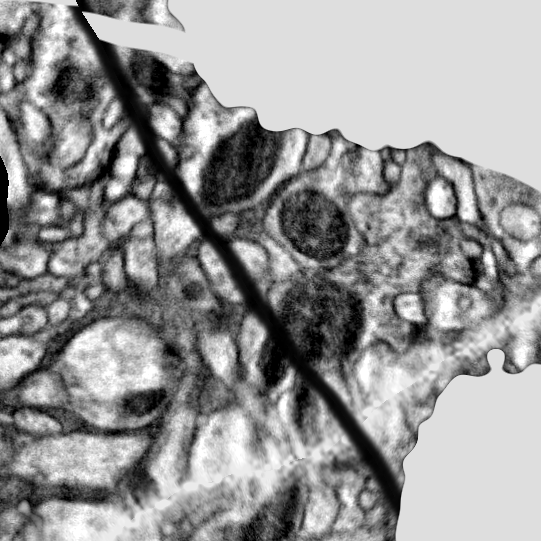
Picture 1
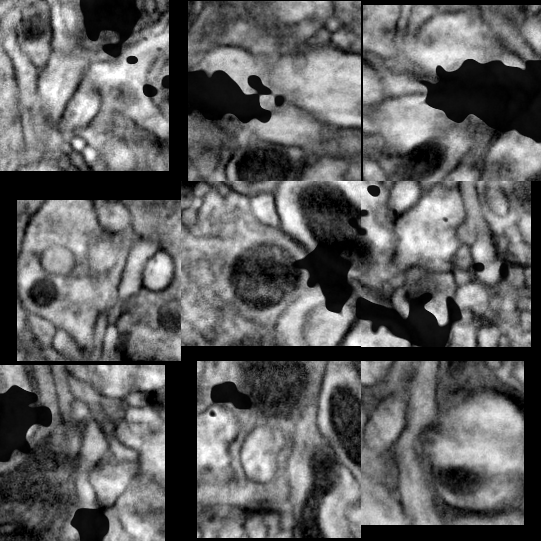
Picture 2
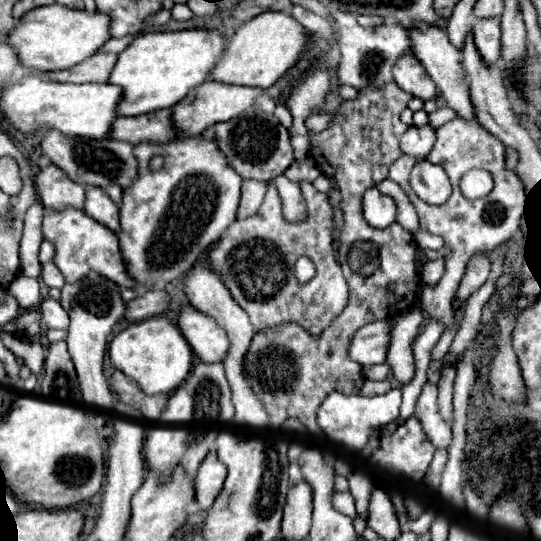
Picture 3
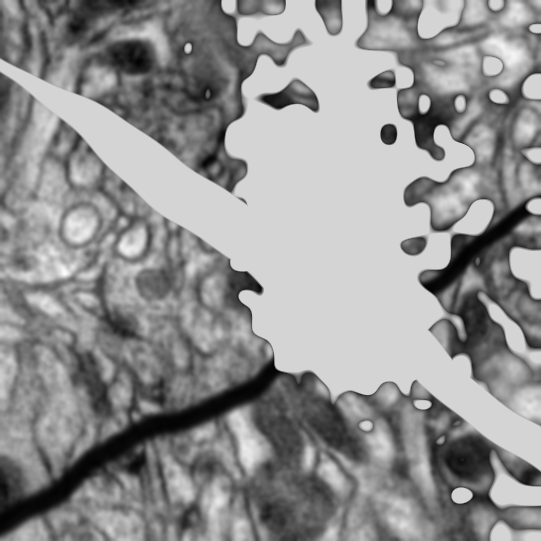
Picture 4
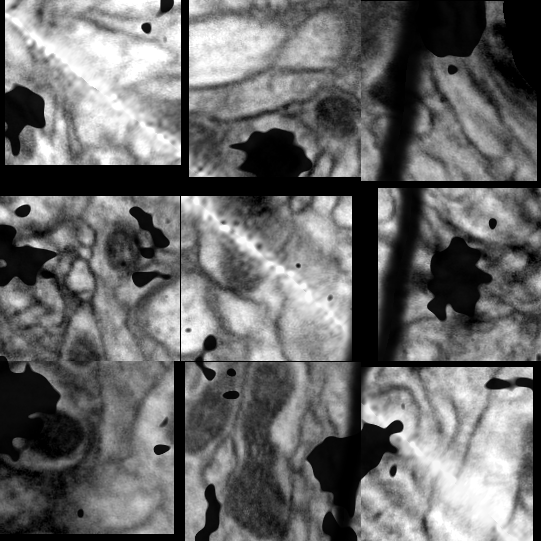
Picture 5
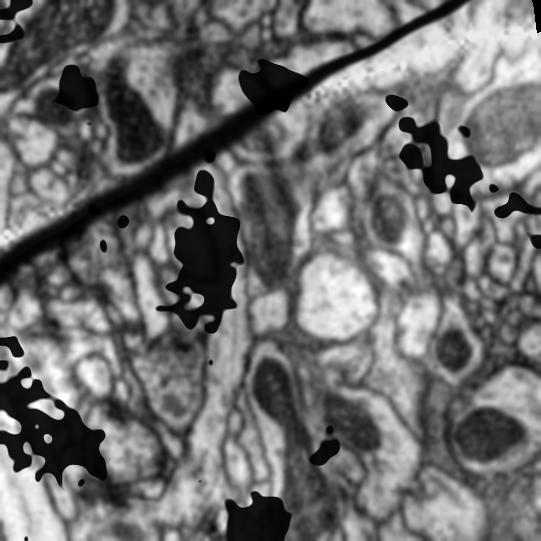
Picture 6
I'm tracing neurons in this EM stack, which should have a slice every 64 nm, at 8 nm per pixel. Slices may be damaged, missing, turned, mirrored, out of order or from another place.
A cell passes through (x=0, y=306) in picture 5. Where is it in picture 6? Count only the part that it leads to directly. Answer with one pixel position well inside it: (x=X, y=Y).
(x=502, y=266)

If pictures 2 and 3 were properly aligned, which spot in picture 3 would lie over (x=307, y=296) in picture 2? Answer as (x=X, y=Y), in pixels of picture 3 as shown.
(x=217, y=297)

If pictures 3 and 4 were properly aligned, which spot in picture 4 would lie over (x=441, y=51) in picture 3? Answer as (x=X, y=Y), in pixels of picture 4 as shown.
(x=66, y=56)

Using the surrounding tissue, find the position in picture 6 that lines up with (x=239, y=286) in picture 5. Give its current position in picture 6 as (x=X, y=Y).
(x=276, y=276)

